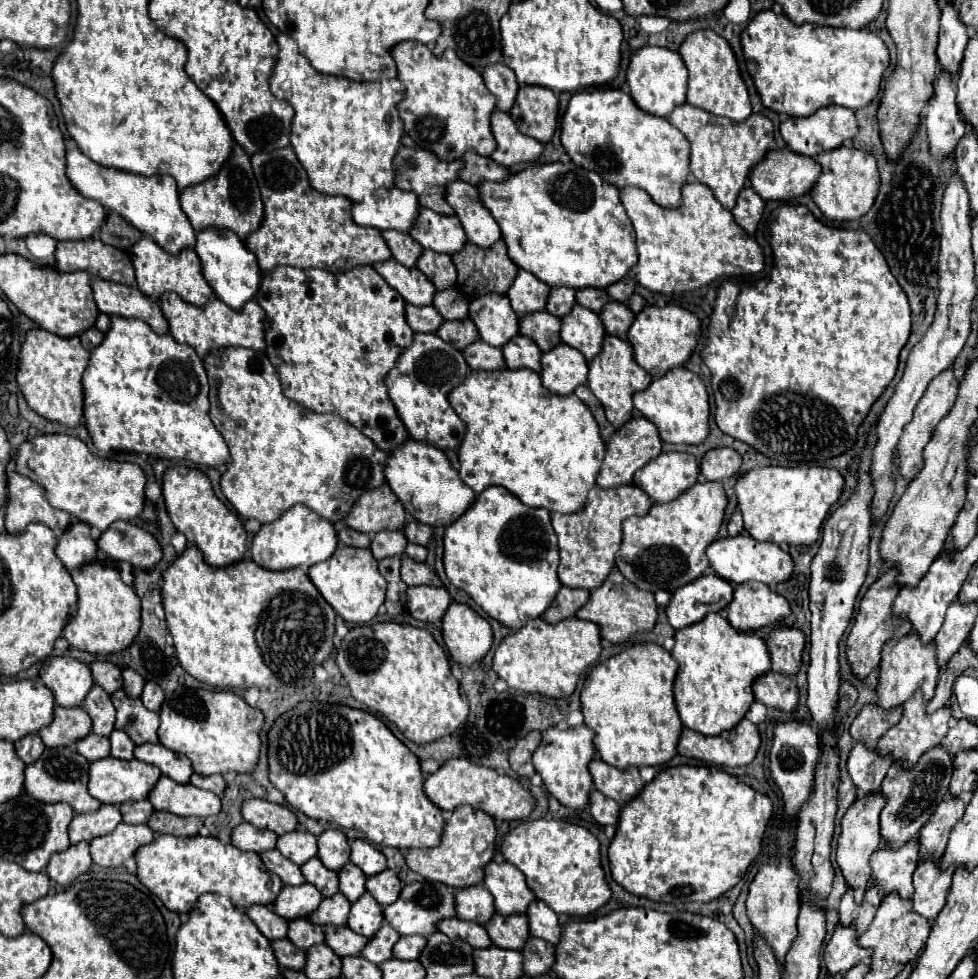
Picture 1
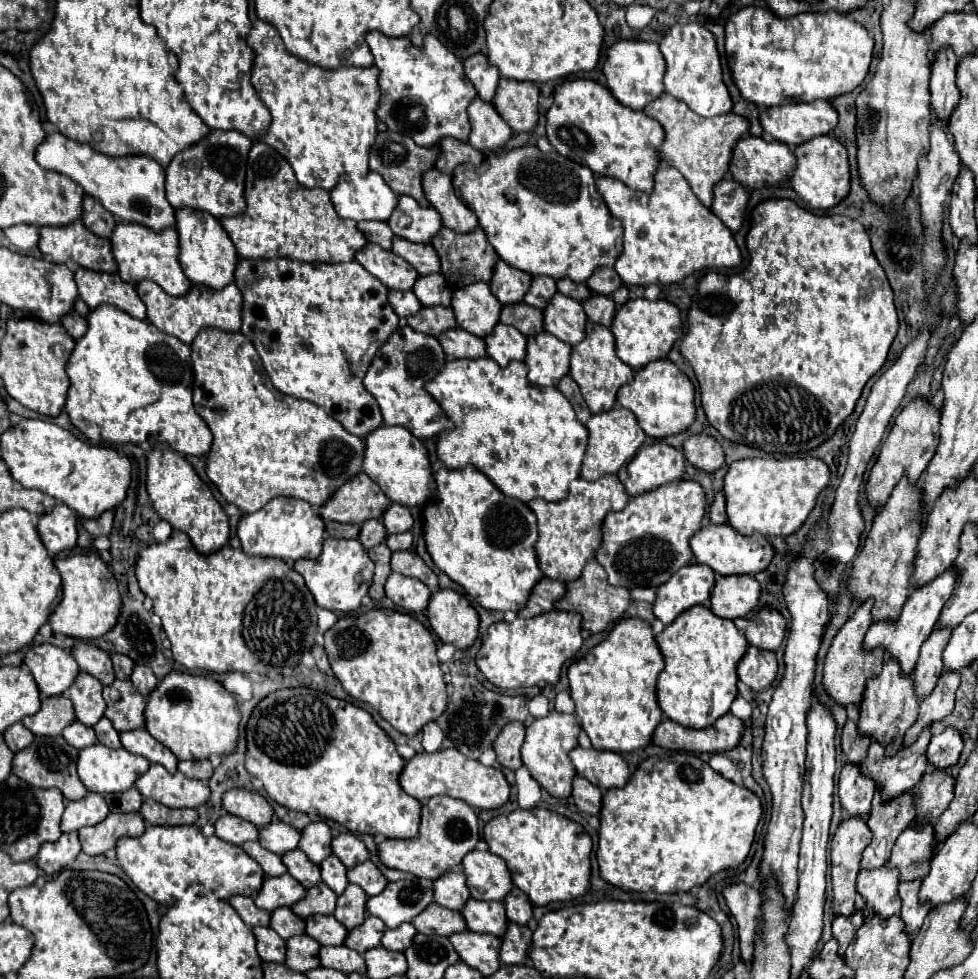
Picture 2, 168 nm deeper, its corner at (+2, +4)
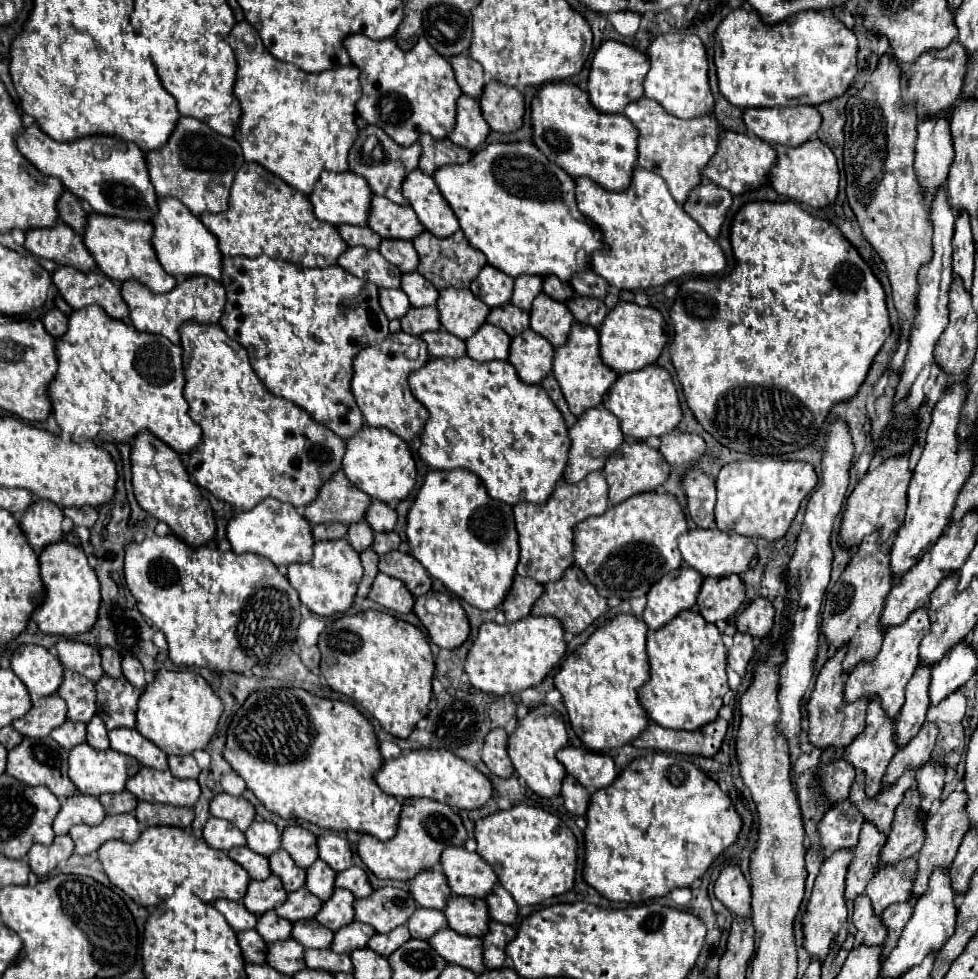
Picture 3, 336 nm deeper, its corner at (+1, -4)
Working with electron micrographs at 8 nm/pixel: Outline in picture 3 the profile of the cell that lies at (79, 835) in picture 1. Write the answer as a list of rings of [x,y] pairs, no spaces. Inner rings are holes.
[[[74,794],[62,802],[62,808],[54,820],[54,832],[56,834],[68,834],[72,826],[78,824],[100,824],[104,820],[106,812],[98,798],[86,798],[84,794]]]

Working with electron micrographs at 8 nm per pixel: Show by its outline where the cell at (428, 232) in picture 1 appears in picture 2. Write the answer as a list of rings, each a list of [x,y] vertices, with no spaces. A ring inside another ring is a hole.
[[[399,196],[399,202],[387,224],[395,236],[409,242],[431,242],[433,234],[441,230],[439,214],[433,208],[421,208],[409,196]]]

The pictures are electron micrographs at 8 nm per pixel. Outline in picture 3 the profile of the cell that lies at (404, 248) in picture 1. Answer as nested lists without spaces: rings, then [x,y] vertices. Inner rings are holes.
[[[338,226],[338,230],[342,232],[342,238],[346,240],[348,246],[366,246],[366,248],[376,248],[380,246],[382,242],[382,236],[376,234],[374,230],[370,230],[368,226],[366,228],[360,228],[360,226]]]

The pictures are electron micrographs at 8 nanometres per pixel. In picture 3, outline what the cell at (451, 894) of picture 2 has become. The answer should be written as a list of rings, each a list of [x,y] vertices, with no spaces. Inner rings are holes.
[[[438,868],[420,872],[408,884],[410,884],[410,892],[412,892],[414,900],[424,908],[444,910],[446,908],[446,898],[448,896],[452,898],[450,888],[446,888],[446,876]]]

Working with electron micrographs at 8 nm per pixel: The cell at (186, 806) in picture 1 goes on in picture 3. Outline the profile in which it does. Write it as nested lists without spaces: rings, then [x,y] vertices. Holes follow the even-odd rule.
[[[142,766],[142,770],[126,782],[126,790],[144,802],[184,808],[192,808],[200,798],[200,786],[196,780],[178,780],[170,772],[160,772],[146,766]]]

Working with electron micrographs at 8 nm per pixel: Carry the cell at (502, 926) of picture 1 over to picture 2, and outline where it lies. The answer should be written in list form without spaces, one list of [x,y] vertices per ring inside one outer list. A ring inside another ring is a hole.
[[[469,898],[461,908],[461,916],[473,932],[487,932],[495,936],[505,934],[507,918],[503,902],[481,902]]]

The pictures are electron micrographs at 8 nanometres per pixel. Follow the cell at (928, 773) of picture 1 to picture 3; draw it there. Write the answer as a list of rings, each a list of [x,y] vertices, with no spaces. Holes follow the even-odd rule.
[[[872,822],[862,824],[858,846],[854,848],[854,860],[850,864],[848,876],[846,876],[846,900],[852,902],[858,894],[862,894],[874,878],[878,870],[878,858],[880,850],[886,844],[886,834],[882,834]]]

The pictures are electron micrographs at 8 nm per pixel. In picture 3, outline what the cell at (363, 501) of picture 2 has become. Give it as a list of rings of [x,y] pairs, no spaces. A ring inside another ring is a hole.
[[[338,472],[320,488],[318,498],[306,506],[304,516],[312,526],[326,522],[342,522],[350,526],[364,520],[370,502],[372,498],[368,494],[362,494],[346,474]]]

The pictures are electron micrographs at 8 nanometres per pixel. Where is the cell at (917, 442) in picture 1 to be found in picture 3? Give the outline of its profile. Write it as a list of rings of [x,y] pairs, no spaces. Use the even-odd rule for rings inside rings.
[[[902,454],[904,458],[888,458],[878,468],[868,472],[854,488],[854,492],[848,498],[846,510],[842,514],[842,544],[852,548],[862,542],[864,536],[882,530],[882,540],[890,542],[894,532],[902,526],[902,518],[906,514],[906,494],[912,478],[910,470],[910,454]]]

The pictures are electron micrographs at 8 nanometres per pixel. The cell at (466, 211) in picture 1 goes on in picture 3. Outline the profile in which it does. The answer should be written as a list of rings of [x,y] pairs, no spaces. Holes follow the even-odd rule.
[[[414,170],[402,184],[402,194],[410,200],[410,206],[418,214],[418,220],[428,232],[440,238],[448,238],[454,230],[460,230],[458,218],[446,198],[442,198],[432,176]]]

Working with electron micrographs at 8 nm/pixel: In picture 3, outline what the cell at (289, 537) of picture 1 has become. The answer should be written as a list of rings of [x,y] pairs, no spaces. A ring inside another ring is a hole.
[[[266,498],[254,510],[234,514],[234,518],[228,522],[226,536],[236,554],[252,552],[252,554],[272,560],[276,566],[280,564],[290,566],[294,562],[310,562],[312,558],[312,546],[314,546],[312,528],[306,522],[306,518],[288,502]]]

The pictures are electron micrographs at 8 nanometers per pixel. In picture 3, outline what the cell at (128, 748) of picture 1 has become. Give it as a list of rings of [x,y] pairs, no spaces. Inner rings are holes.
[[[94,716],[90,720],[86,732],[88,732],[88,744],[92,748],[96,748],[96,750],[108,750],[110,748],[110,740],[108,740],[106,726],[104,726],[104,722],[98,716]]]

